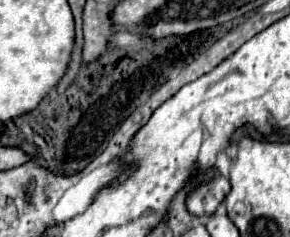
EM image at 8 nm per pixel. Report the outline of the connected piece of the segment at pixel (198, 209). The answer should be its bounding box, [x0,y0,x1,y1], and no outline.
[187,175,231,215]

